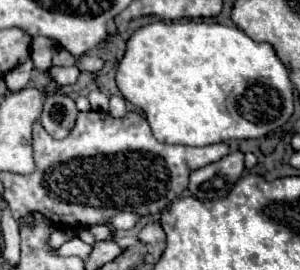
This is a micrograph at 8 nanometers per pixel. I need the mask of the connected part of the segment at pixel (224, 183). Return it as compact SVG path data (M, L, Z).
M234 151L222 160L192 172L188 192L202 202L228 196L228 192L245 170L244 158L243 152Z

